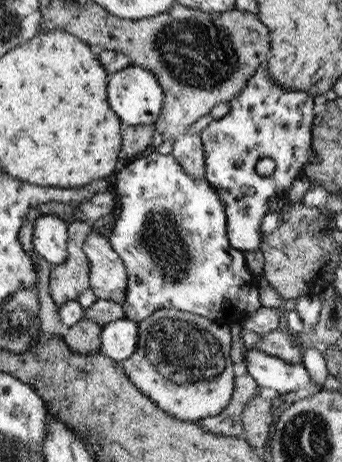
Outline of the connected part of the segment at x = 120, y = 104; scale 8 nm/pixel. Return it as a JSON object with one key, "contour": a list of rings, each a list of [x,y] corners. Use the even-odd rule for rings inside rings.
{"contour":[[[130,65],[111,74],[109,100],[110,107],[120,116],[124,126],[154,124],[165,105],[165,90],[148,68]]]}

